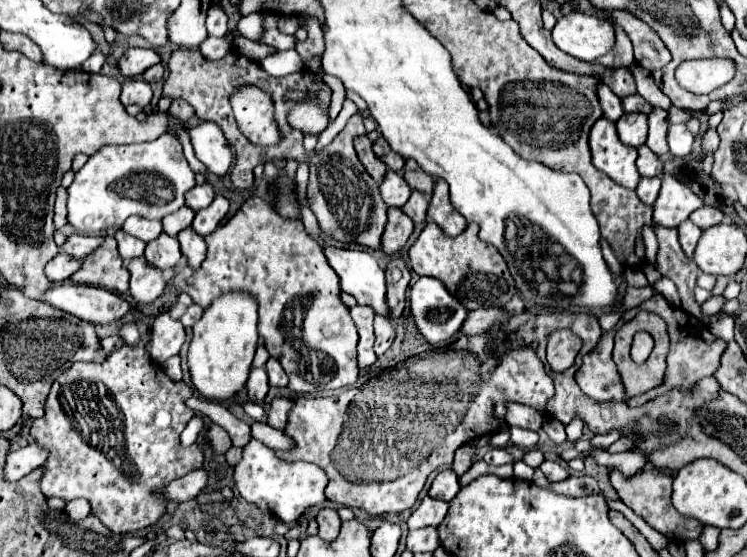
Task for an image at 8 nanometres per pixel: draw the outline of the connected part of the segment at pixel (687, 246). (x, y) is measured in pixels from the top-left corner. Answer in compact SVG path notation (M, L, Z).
M688 219L688 221L684 221L684 223L678 227L678 233L680 233L680 245L682 245L684 253L686 253L688 257L692 257L692 253L694 253L694 249L696 249L696 243L698 243L698 239L700 239L700 235L702 235L702 229Z

